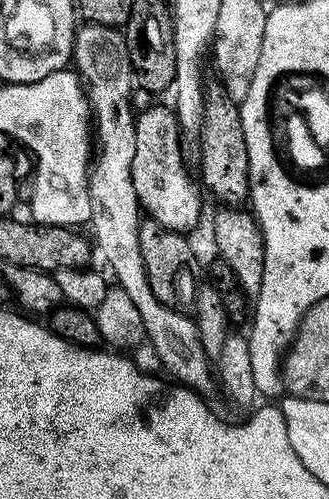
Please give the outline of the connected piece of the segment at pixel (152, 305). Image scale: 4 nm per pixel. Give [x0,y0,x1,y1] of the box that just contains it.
[73,23,213,394]

